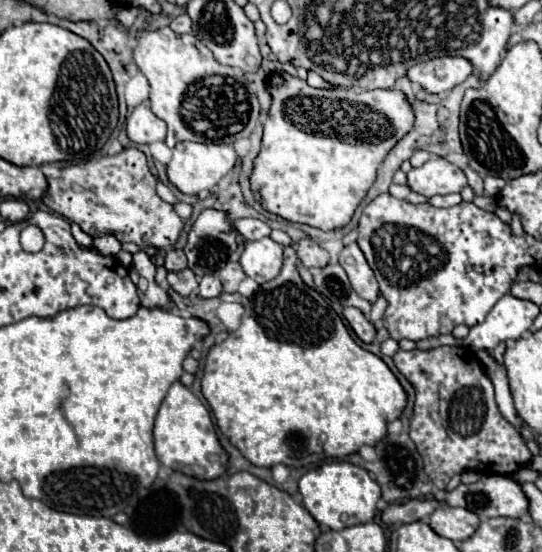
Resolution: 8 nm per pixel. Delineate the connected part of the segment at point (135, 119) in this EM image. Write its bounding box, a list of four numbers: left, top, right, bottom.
[128,102,166,144]

